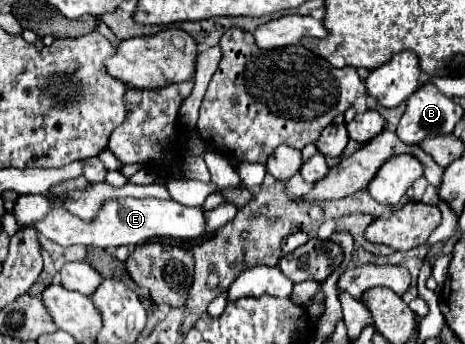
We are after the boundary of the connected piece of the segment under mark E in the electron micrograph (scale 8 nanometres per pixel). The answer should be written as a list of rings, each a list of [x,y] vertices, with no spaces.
[[[53,197],[47,215],[41,221],[31,223],[29,227],[37,229],[47,239],[59,245],[93,245],[93,247],[119,247],[119,245],[141,245],[151,237],[175,237],[191,239],[205,233],[203,207],[185,207],[177,201],[159,201],[159,199],[133,199],[133,197],[115,197],[107,199],[93,221],[83,221],[77,215],[71,215],[63,207],[63,197]]]

